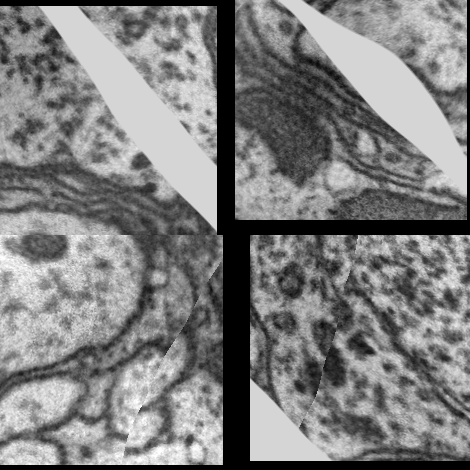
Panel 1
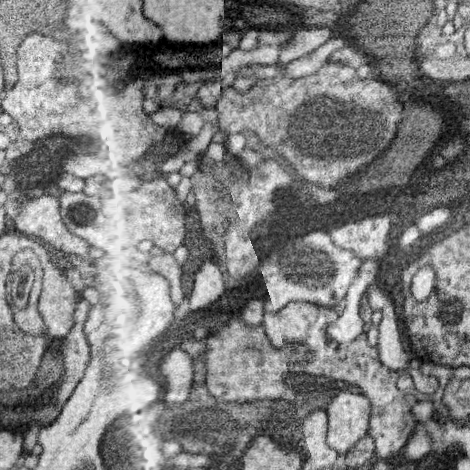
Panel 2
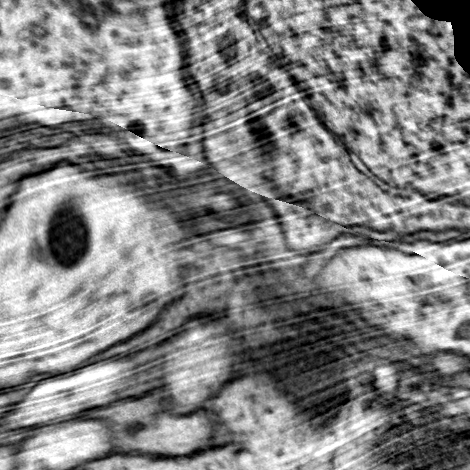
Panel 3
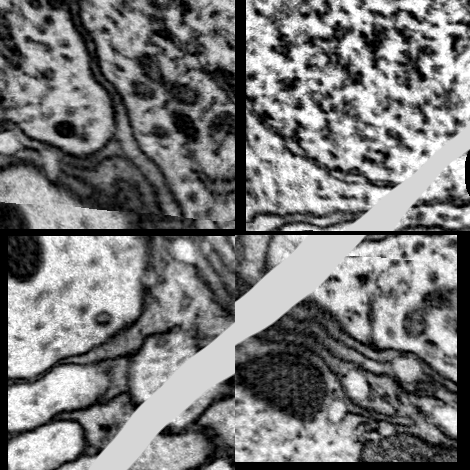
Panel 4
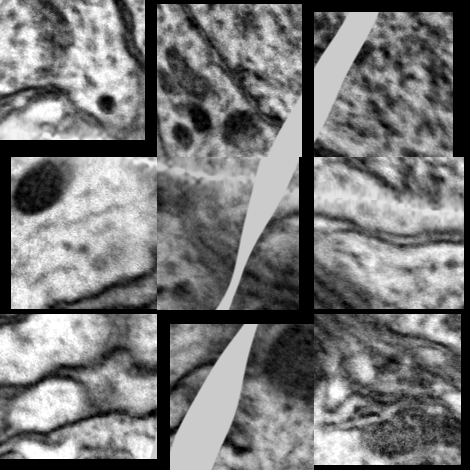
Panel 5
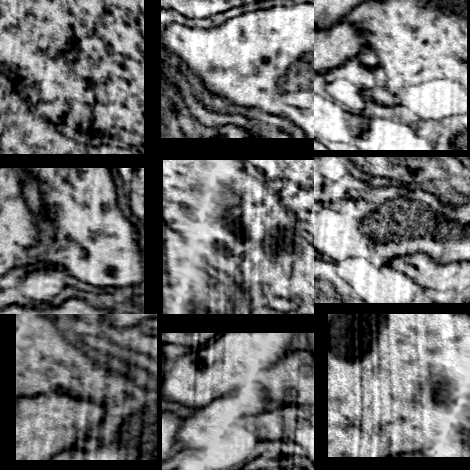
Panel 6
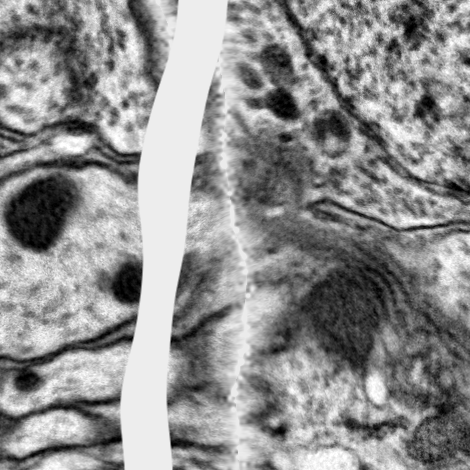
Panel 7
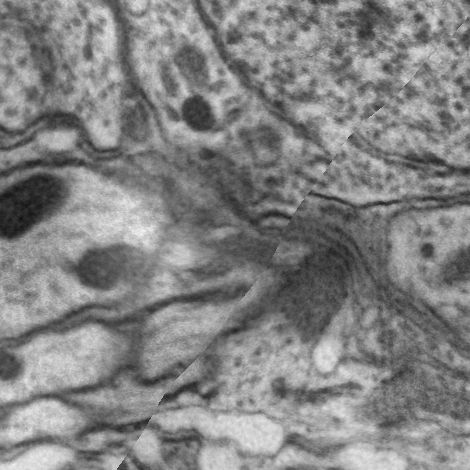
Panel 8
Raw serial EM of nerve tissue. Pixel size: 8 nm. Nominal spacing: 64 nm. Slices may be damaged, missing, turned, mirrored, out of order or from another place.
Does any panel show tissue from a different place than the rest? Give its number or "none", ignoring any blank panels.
2

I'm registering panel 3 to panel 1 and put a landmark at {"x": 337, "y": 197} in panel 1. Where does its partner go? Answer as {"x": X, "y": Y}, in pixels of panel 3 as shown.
{"x": 358, "y": 443}

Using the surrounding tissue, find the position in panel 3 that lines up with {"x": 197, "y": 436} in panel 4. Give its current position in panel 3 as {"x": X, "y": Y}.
{"x": 214, "y": 418}

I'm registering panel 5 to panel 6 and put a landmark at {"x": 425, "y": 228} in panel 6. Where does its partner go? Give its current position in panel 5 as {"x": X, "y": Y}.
{"x": 440, "y": 432}

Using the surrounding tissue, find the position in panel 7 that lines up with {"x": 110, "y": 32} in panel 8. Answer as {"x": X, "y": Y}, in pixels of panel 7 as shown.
{"x": 131, "y": 47}

